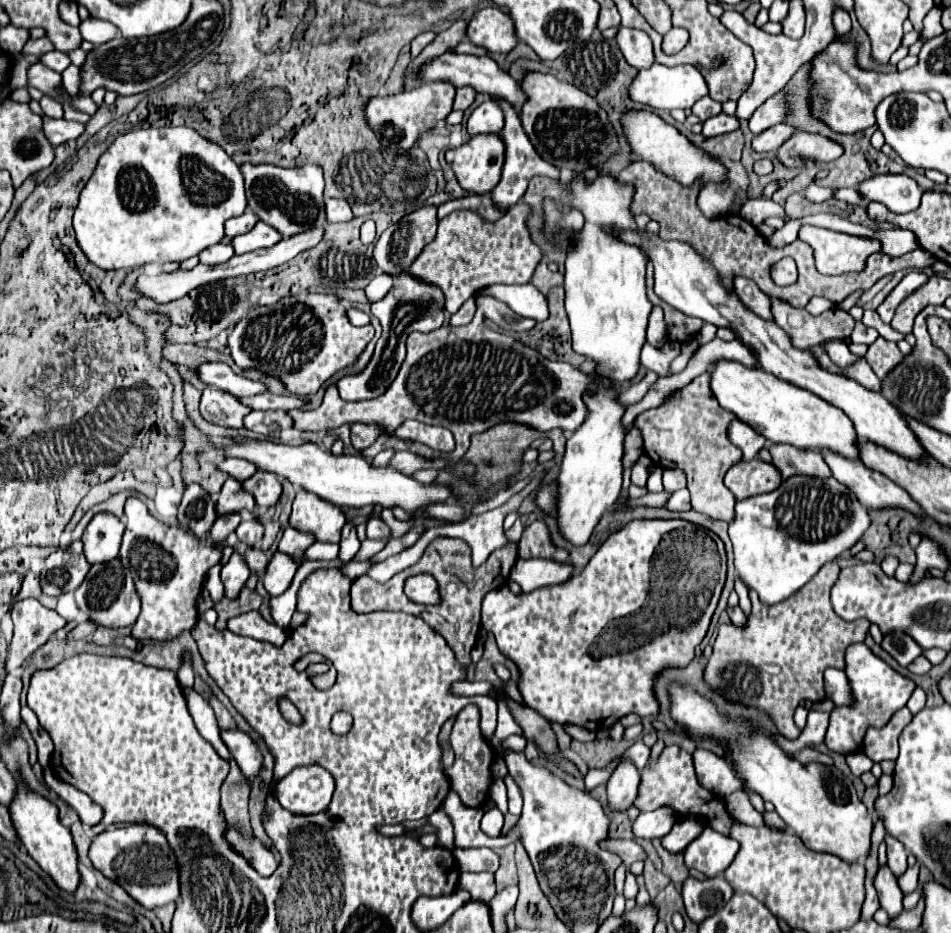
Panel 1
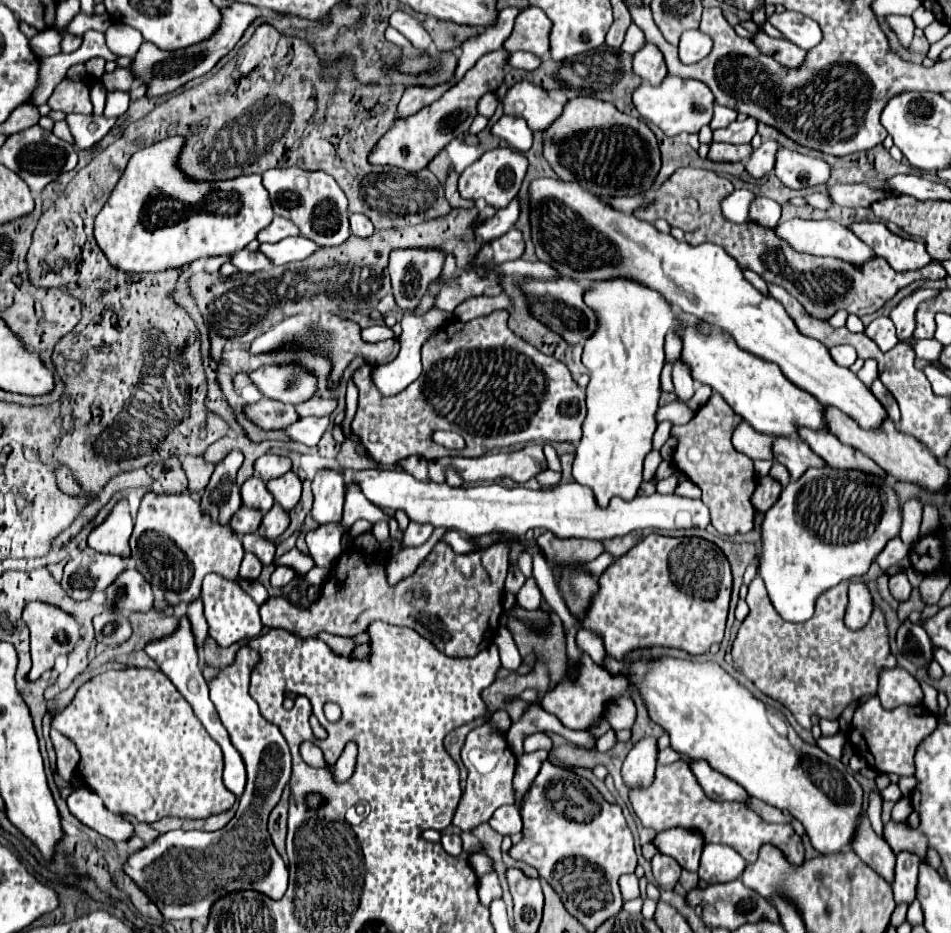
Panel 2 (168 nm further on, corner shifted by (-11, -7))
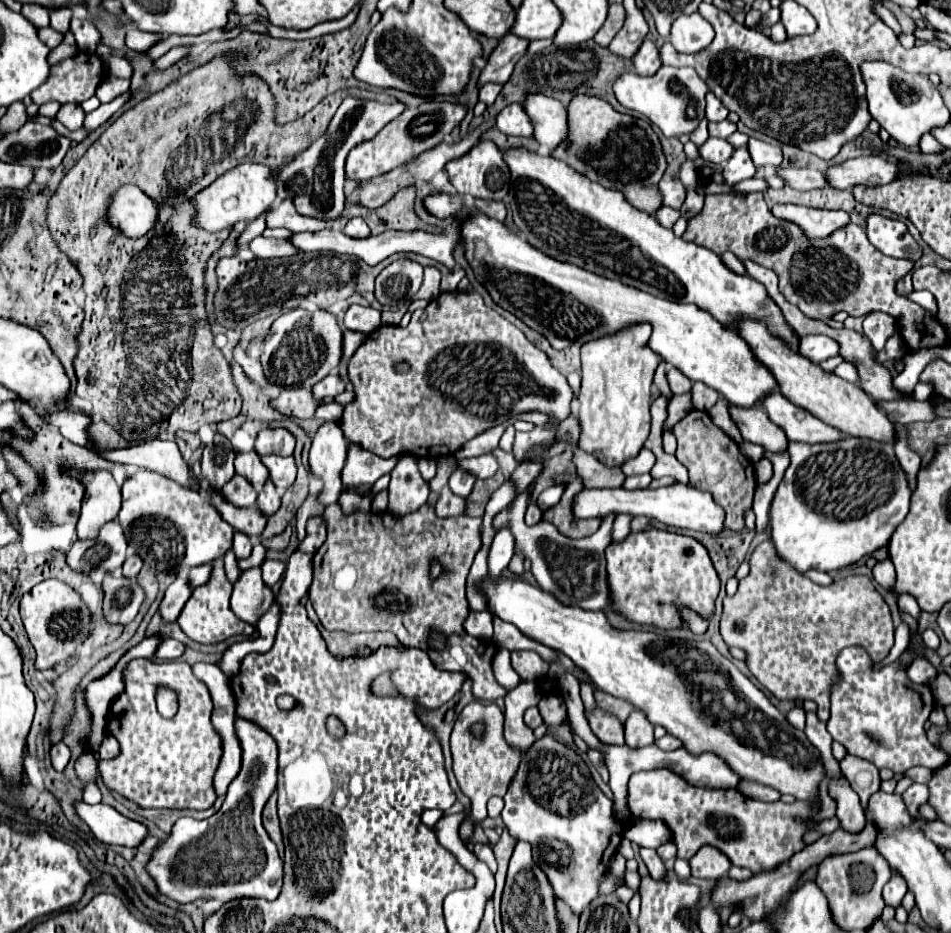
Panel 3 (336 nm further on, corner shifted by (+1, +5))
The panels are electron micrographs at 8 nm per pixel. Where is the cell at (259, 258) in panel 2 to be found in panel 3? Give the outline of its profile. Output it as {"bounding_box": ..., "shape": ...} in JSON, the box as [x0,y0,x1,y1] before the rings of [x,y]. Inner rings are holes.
{"bounding_box":[249,237,297,257],"shape":[[[255,237],[249,245],[249,249],[255,253],[255,257],[289,257],[295,255],[297,249],[291,247],[285,239],[265,239],[265,237]]]}

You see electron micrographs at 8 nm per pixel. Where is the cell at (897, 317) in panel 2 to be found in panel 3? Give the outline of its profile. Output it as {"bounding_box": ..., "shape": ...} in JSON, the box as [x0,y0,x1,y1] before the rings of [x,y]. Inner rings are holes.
{"bounding_box":[877,334,906,363],"shape":[[[899,334],[890,337],[885,347],[877,353],[877,361],[884,363],[888,360],[894,360],[903,357],[906,351],[906,345]]]}

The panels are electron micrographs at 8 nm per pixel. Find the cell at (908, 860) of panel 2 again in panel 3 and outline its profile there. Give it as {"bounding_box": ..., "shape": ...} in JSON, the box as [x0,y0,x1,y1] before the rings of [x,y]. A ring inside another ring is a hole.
{"bounding_box":[883,871,907,907],"shape":[[[891,871],[891,879],[889,883],[883,887],[883,897],[885,897],[885,903],[891,905],[891,907],[899,907],[903,895],[907,893],[907,885],[903,883],[901,875],[897,871]]]}

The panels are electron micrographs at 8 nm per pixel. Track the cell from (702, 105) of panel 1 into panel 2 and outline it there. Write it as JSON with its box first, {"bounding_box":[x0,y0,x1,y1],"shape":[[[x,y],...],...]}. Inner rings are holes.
{"bounding_box":[711,105,737,129],"shape":[[[715,105],[715,115],[713,115],[713,121],[711,121],[711,129],[721,129],[721,127],[727,127],[729,123],[733,123],[737,119],[737,113],[729,107],[721,107],[721,105]]]}

